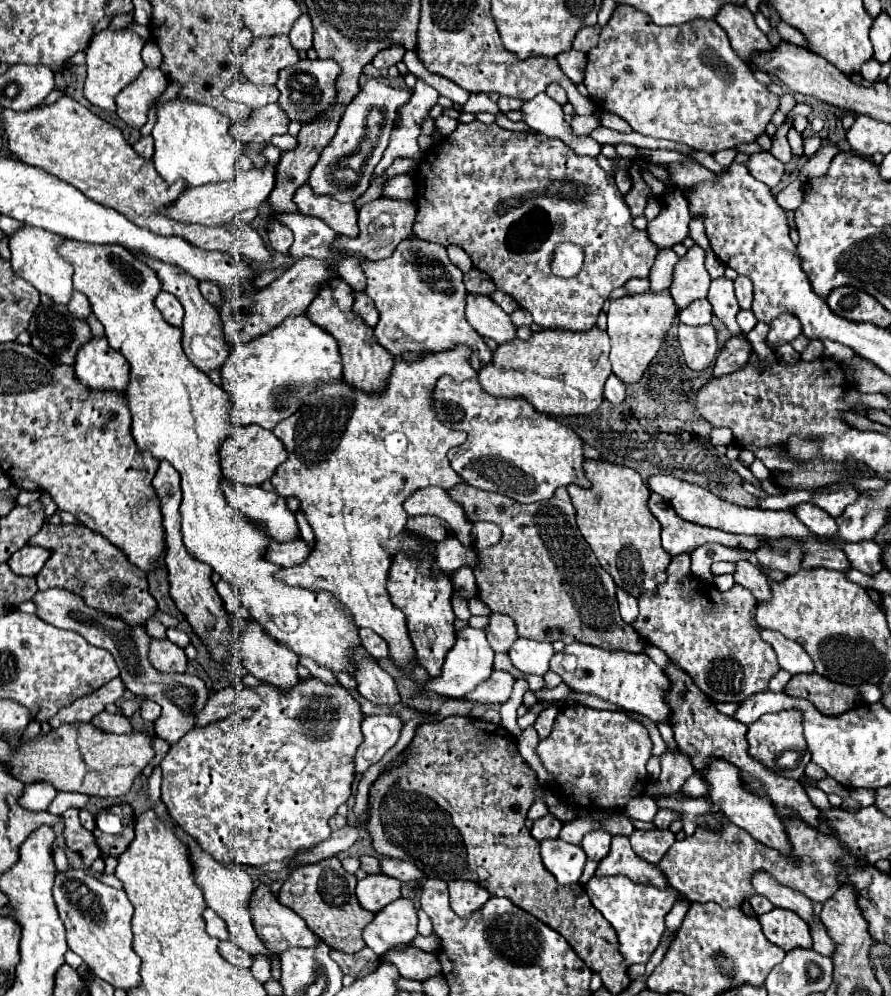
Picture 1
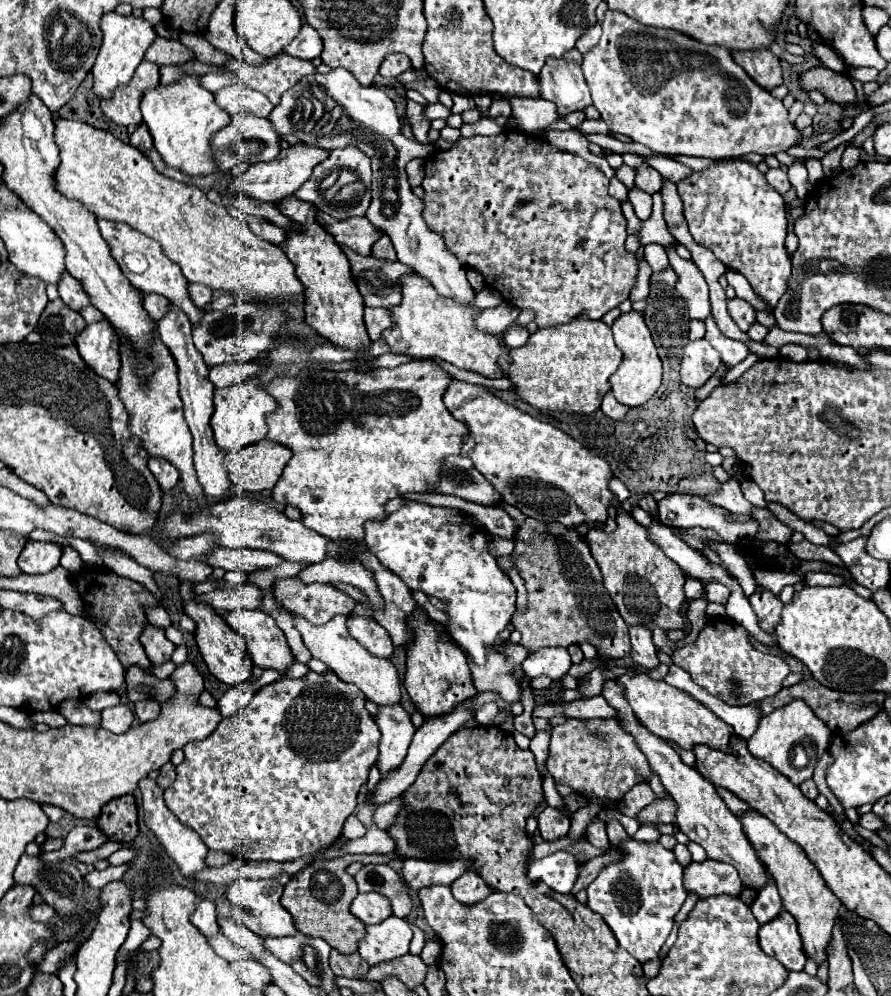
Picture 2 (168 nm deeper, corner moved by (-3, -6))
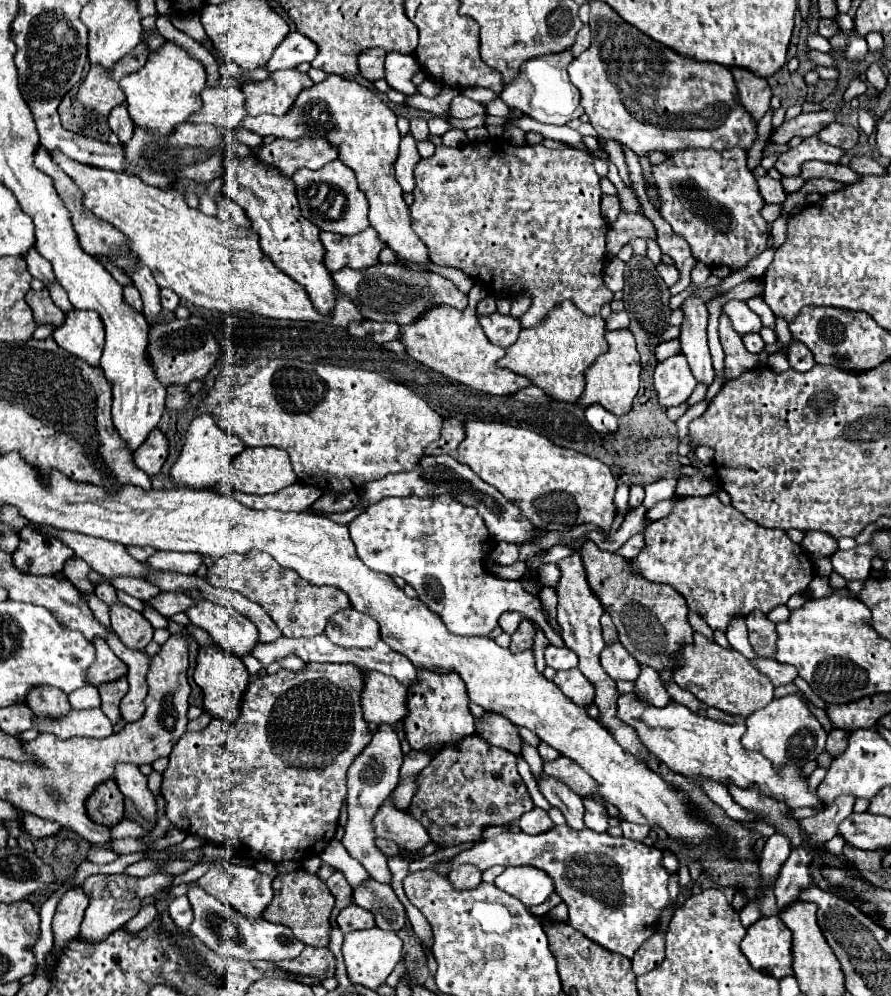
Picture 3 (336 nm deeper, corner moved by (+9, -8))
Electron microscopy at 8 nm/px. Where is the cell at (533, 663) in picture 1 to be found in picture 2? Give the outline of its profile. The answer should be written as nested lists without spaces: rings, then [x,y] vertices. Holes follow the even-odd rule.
[[[544,647],[540,651],[532,651],[528,659],[524,659],[522,667],[528,679],[546,675],[550,679],[560,679],[568,673],[572,661],[564,647]]]

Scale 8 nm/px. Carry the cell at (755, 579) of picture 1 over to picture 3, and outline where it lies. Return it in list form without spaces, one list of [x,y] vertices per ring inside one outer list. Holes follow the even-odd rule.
[[[754,611],[746,617],[748,639],[758,657],[772,659],[776,653],[776,625],[760,611]]]

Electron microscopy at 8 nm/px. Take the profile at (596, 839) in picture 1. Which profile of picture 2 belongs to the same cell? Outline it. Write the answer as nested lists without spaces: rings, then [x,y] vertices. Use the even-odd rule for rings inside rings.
[[[592,819],[592,823],[586,829],[586,837],[596,849],[606,851],[610,847],[610,841],[608,841],[608,835],[606,835],[606,823],[602,823],[600,819]]]

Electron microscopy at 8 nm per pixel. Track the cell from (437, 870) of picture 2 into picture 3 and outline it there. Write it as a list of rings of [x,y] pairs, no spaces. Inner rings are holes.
[[[554,825],[548,833],[540,835],[526,835],[526,833],[510,833],[504,831],[484,843],[476,843],[472,849],[462,851],[458,857],[454,857],[450,863],[440,863],[434,867],[436,873],[448,875],[452,867],[472,863],[478,869],[486,871],[494,865],[504,867],[518,867],[518,865],[530,865],[536,869],[542,869],[548,873],[554,881],[554,891],[560,895],[562,903],[568,905],[568,925],[572,929],[578,929],[584,937],[598,943],[600,947],[620,953],[624,957],[632,957],[636,949],[656,931],[656,923],[660,917],[660,911],[668,905],[668,873],[662,865],[662,851],[638,841],[628,841],[626,837],[612,837],[608,833],[596,833],[592,829],[568,829],[568,825]]]

